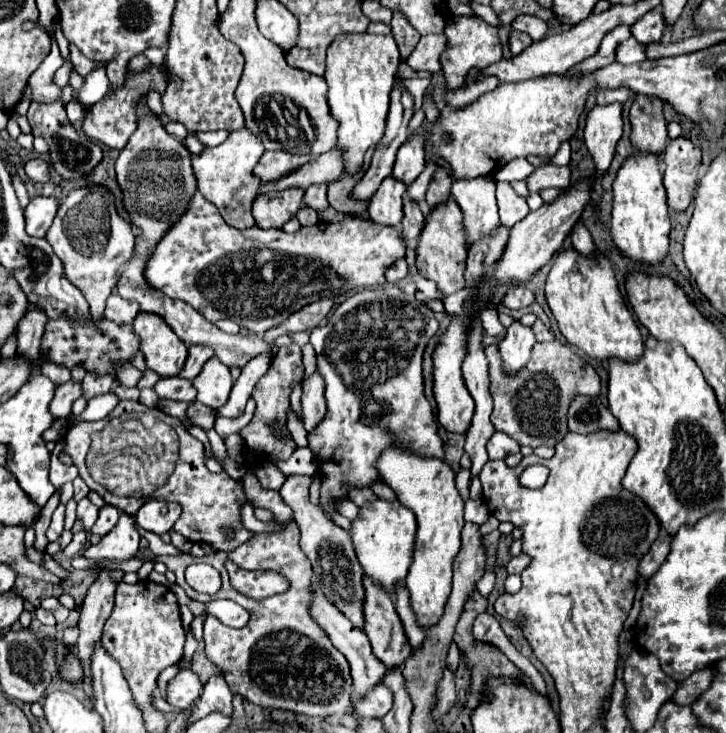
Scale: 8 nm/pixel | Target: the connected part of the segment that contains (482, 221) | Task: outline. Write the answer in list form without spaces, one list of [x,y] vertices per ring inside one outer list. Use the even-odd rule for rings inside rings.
[[[493,175],[457,179],[453,185],[453,199],[459,203],[467,225],[467,245],[483,233],[491,233],[499,225],[497,213],[497,179]]]

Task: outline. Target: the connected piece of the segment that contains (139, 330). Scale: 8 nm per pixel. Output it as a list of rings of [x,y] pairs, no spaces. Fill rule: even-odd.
[[[139,313],[133,323],[133,331],[139,337],[139,351],[145,355],[147,367],[151,371],[155,371],[159,377],[175,377],[183,369],[187,347],[179,337],[175,337],[175,333],[171,333],[169,325],[163,325],[163,321],[159,321],[159,317],[151,317],[151,313]]]

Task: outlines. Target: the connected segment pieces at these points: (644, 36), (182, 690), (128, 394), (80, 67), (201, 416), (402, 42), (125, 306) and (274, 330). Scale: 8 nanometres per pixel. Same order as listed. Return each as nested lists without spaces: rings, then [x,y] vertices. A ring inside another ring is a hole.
[[[653,9],[651,13],[647,13],[647,17],[641,17],[633,27],[631,27],[631,33],[633,37],[643,43],[643,45],[649,45],[649,43],[659,43],[663,33],[665,33],[665,17],[661,13],[661,9]]]
[[[179,671],[177,677],[171,679],[167,685],[167,703],[175,709],[189,709],[199,699],[201,689],[203,683],[195,671]]]
[[[117,384],[112,387],[110,392],[117,395],[121,400],[138,401],[140,395],[137,387],[125,387]]]
[[[71,45],[69,49],[71,49],[71,61],[73,61],[75,71],[77,71],[81,77],[85,77],[85,75],[89,73],[89,69],[95,67],[95,63],[89,61],[89,59],[87,59],[75,45]]]
[[[195,401],[195,403],[187,409],[187,419],[189,419],[191,423],[199,425],[203,431],[207,431],[207,429],[213,429],[213,425],[215,425],[215,411],[211,411],[211,409],[207,409],[203,403]]]
[[[399,11],[393,12],[390,25],[391,33],[398,44],[400,60],[405,60],[413,51],[421,35],[411,26],[407,17],[403,13],[399,13]]]
[[[111,295],[107,299],[105,319],[113,321],[117,325],[131,325],[139,311],[141,309],[139,309],[139,305],[135,305],[135,301],[123,301],[119,295]]]
[[[321,299],[321,301],[315,301],[315,303],[309,303],[305,305],[303,309],[299,309],[297,313],[293,313],[287,321],[283,321],[281,325],[277,327],[271,327],[263,339],[271,345],[279,335],[289,335],[289,333],[295,333],[295,331],[309,331],[313,327],[317,327],[329,313],[329,309],[333,307],[333,301],[331,299]]]

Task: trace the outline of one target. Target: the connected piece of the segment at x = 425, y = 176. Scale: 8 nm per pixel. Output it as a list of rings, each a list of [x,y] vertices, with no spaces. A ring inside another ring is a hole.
[[[429,163],[427,165],[427,169],[421,173],[421,177],[417,177],[415,179],[415,183],[411,183],[411,187],[407,187],[407,195],[409,197],[415,197],[415,201],[419,201],[419,203],[423,203],[423,199],[425,199],[425,193],[427,193],[427,183],[431,181],[431,175],[435,173],[435,169],[437,167],[441,167],[439,163]]]

